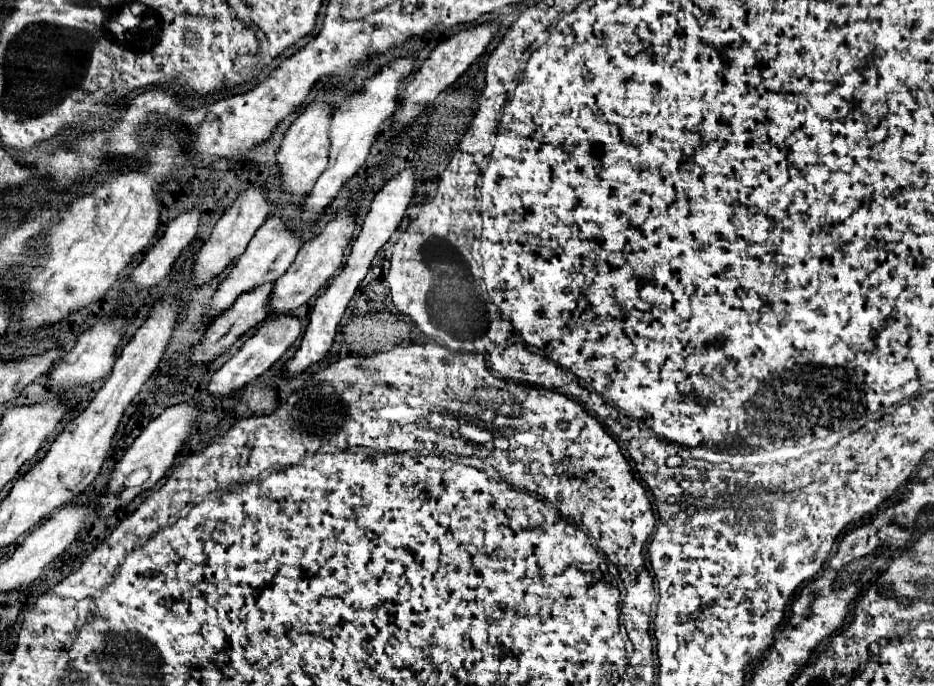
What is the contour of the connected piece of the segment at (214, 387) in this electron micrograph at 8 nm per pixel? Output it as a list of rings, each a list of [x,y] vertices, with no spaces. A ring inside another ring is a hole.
[[[275,313],[269,319],[265,319],[261,323],[261,327],[255,331],[255,335],[251,335],[241,349],[211,377],[207,391],[213,397],[223,397],[223,395],[231,395],[235,389],[247,385],[249,381],[253,381],[257,375],[261,375],[263,371],[267,371],[293,343],[295,339],[301,335],[301,319],[295,315],[287,315],[287,313]]]

